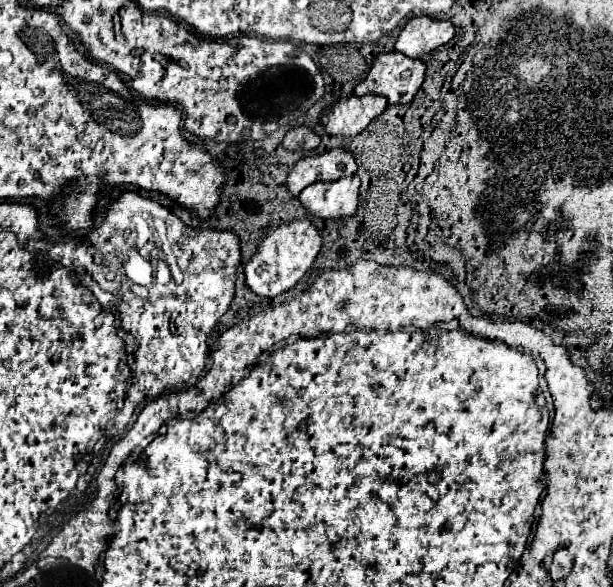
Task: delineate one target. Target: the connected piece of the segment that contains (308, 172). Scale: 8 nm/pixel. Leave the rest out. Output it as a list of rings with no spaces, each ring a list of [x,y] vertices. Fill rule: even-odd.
[[[332,149],[322,155],[300,159],[288,175],[288,191],[298,197],[304,187],[320,181],[338,181],[356,173],[354,157],[348,151]]]

